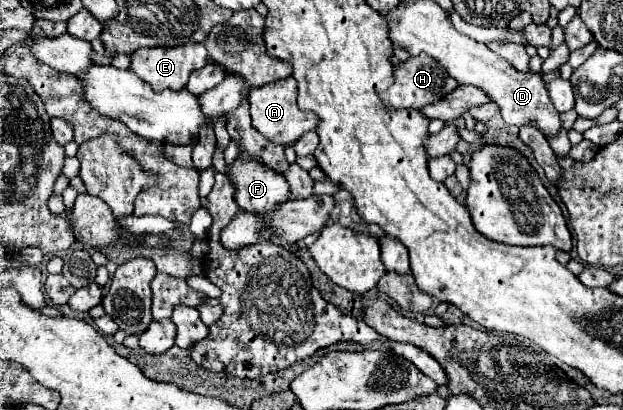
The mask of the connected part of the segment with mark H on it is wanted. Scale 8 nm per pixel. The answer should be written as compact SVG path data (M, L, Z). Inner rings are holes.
M420 53L416 57L410 57L404 63L398 63L394 67L394 83L390 89L378 93L380 99L390 107L390 109L420 109L420 105L428 105L432 101L438 101L440 97L452 93L452 89L456 89L456 81L452 81L452 77L448 75L448 71L434 61L430 55Z

